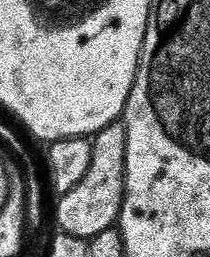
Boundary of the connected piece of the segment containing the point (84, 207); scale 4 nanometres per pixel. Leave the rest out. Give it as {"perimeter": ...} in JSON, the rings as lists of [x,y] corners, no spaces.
{"perimeter":[[[121,123],[105,127],[95,134],[91,141],[93,147],[93,163],[89,163],[89,171],[73,191],[62,194],[58,198],[59,206],[55,209],[55,221],[58,228],[71,237],[90,239],[101,235],[101,231],[116,228],[119,212],[123,206],[123,188],[125,187],[125,151],[127,150],[127,128]]]}

